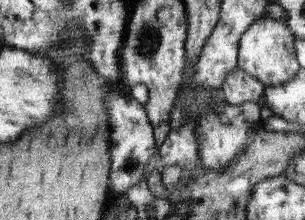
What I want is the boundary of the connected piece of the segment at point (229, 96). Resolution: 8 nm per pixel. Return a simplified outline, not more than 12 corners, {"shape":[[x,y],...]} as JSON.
{"shape":[[240,68],[226,76],[220,89],[228,105],[258,103],[261,120],[273,116],[268,87]]}

